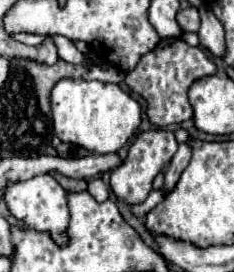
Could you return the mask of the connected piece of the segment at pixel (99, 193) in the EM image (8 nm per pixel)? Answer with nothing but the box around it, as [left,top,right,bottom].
[87,178,109,202]

